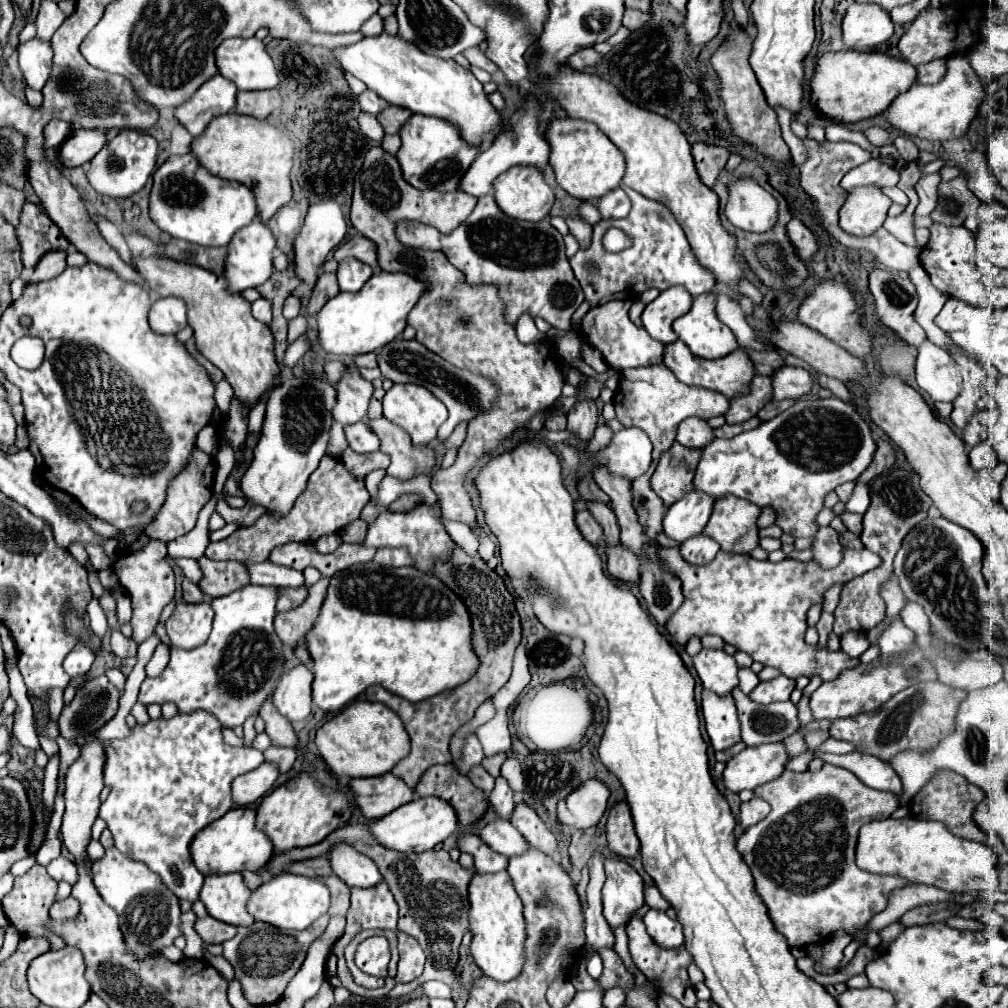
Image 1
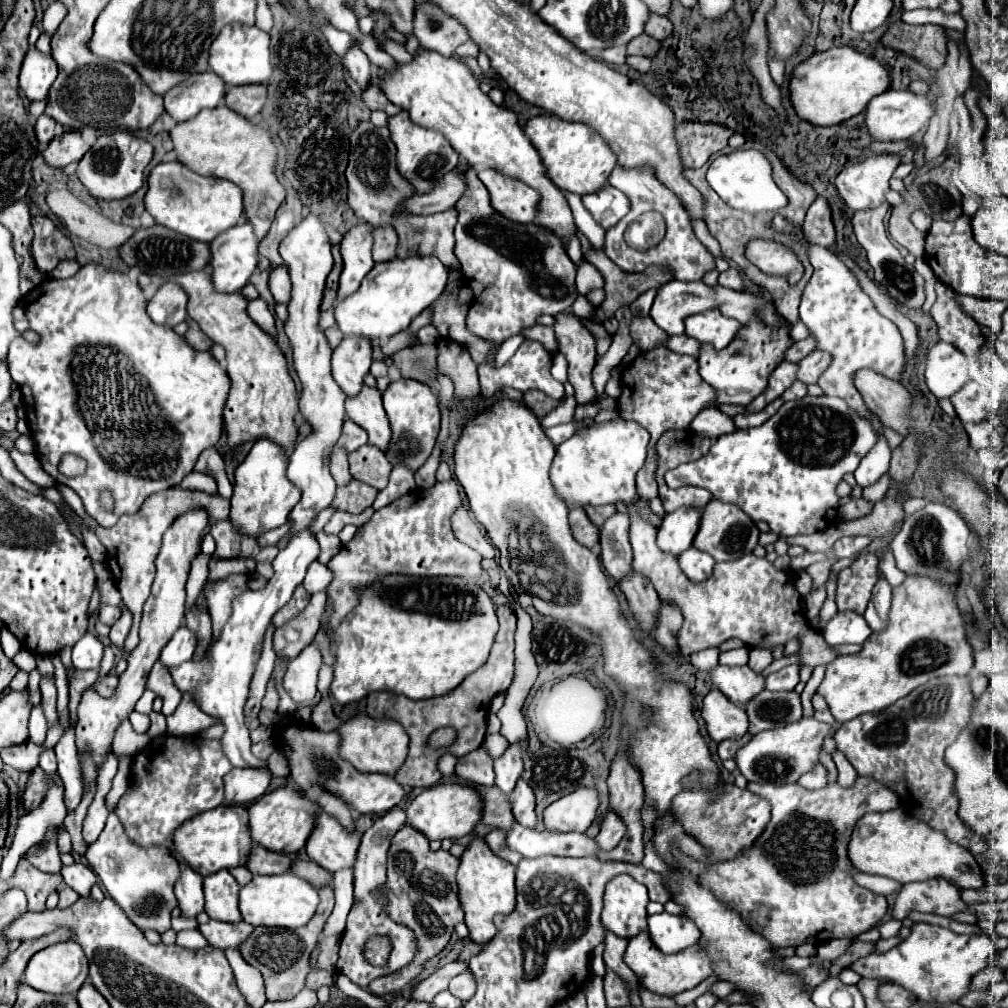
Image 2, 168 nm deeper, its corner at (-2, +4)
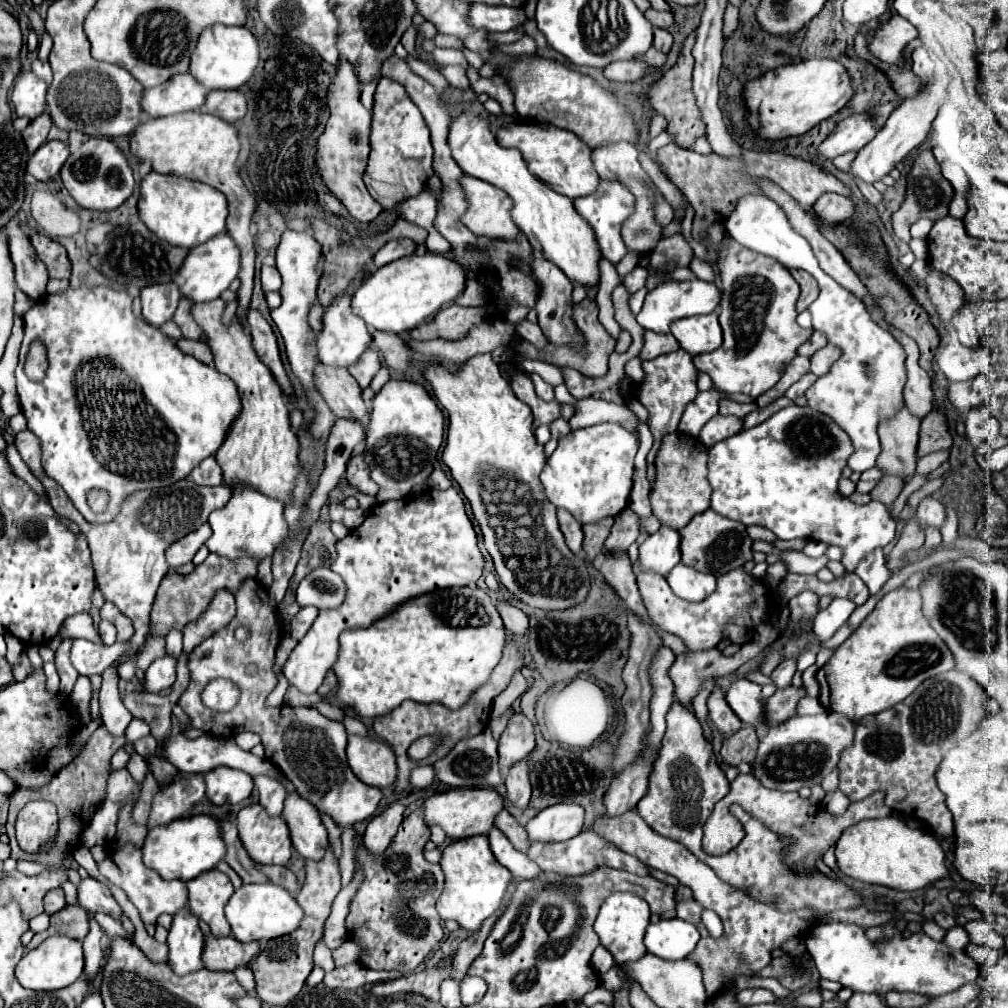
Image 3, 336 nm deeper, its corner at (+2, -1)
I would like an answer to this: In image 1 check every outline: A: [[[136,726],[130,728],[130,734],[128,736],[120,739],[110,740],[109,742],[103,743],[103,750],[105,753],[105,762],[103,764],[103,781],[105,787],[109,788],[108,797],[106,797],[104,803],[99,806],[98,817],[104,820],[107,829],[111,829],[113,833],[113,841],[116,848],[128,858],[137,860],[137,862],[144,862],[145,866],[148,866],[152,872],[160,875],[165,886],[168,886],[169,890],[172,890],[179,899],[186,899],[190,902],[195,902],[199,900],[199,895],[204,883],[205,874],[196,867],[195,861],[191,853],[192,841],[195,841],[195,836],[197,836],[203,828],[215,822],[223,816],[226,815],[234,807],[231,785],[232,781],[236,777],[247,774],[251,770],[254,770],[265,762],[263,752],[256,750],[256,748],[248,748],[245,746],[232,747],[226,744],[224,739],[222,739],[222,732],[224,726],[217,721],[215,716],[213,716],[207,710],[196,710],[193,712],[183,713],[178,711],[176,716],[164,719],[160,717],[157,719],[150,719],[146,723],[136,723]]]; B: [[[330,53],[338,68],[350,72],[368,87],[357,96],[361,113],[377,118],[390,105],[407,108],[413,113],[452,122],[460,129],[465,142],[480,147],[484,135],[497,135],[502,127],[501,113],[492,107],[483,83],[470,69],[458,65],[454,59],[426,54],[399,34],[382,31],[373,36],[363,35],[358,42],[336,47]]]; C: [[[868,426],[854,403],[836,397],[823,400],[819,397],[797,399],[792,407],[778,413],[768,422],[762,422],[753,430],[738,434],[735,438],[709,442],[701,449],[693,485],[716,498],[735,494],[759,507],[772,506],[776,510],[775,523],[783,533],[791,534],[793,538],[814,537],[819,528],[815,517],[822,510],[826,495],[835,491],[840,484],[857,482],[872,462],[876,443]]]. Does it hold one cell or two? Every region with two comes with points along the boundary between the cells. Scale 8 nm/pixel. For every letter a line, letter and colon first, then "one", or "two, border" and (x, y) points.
A: one
B: two, border (367, 89), (373, 90), (390, 104)
C: one

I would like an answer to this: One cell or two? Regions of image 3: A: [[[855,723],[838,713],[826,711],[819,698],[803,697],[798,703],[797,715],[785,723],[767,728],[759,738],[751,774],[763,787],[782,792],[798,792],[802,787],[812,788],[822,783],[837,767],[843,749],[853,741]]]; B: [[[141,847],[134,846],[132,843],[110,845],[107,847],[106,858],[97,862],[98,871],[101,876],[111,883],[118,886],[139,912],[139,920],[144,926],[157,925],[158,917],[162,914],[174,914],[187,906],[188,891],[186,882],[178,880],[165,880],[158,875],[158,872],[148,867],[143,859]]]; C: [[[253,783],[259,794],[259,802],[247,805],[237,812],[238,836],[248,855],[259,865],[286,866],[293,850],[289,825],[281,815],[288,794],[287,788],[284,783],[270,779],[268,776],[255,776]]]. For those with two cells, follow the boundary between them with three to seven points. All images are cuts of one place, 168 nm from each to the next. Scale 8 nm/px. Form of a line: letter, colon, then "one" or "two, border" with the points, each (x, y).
A: two, border (825, 711), (817, 714), (797, 715)
B: one
C: two, border (258, 802), (269, 814), (280, 815)

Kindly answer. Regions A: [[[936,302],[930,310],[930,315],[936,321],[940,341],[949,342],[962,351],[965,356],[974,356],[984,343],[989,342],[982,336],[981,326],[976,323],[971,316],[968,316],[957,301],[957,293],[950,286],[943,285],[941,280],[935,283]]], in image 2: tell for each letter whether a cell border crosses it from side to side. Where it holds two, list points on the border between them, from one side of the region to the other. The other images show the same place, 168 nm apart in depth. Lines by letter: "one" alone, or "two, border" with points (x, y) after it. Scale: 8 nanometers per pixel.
A: one

